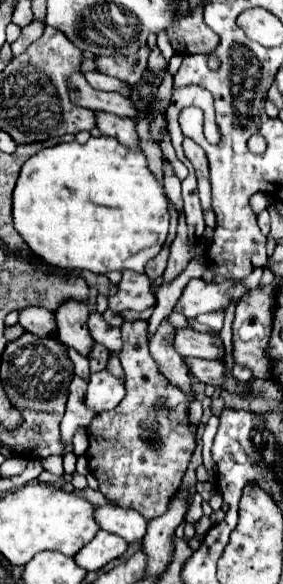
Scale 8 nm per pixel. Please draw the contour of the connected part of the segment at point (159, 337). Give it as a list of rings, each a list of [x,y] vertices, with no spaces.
[[[163,318],[153,338],[149,340],[149,348],[153,358],[159,362],[163,374],[167,374],[167,378],[171,378],[175,386],[183,388],[185,394],[191,394],[189,370],[185,366],[183,356],[173,348],[173,340],[175,340],[175,328],[169,324],[169,318]]]

